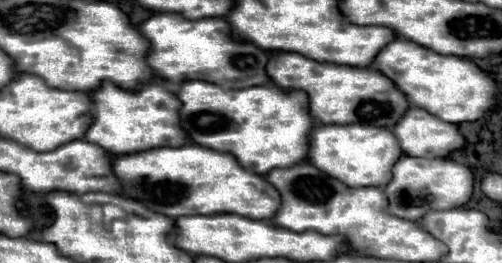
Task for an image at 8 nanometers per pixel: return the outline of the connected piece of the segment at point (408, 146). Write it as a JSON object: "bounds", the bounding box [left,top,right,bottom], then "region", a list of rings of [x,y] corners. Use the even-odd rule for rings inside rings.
{"bounds":[392,108,466,158],"region":[[[422,108],[408,110],[406,118],[402,118],[392,132],[408,156],[440,158],[466,146],[456,124],[448,124]]]}

